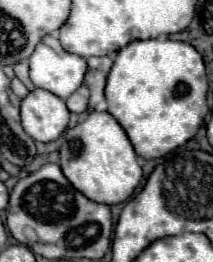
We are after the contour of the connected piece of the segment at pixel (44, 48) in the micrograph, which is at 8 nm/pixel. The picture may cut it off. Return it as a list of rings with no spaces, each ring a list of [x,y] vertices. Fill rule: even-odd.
[[[45,35],[29,59],[29,69],[35,87],[67,99],[83,83],[87,63],[83,57],[67,53],[55,35]]]

